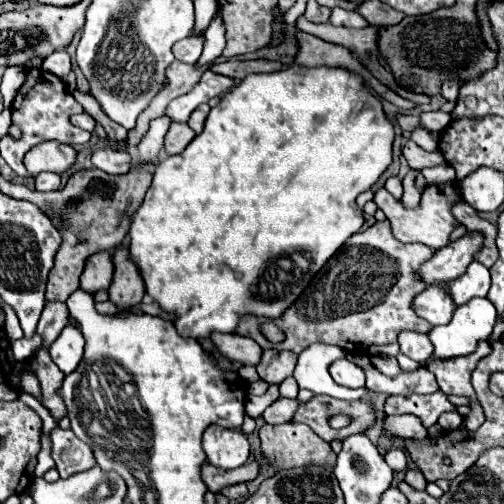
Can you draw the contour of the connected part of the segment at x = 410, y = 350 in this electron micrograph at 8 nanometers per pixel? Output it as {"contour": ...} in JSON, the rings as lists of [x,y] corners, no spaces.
{"contour":[[[405,330],[399,334],[399,346],[401,346],[401,352],[413,358],[415,362],[425,362],[433,354],[431,340],[427,338],[427,334],[419,334],[411,330]]]}

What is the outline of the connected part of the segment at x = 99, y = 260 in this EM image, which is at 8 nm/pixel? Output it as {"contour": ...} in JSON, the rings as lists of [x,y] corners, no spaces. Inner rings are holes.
{"contour":[[[97,252],[87,258],[85,270],[81,274],[81,290],[99,292],[101,288],[109,288],[113,280],[113,262],[109,252]]]}

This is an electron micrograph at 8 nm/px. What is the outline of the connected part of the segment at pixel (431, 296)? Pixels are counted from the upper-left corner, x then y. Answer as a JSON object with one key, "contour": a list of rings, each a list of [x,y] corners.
{"contour":[[[431,286],[427,290],[423,290],[421,294],[417,294],[413,298],[413,310],[419,318],[427,320],[429,324],[437,326],[437,324],[447,324],[453,316],[455,304],[453,298],[449,294],[445,294],[443,290]]]}

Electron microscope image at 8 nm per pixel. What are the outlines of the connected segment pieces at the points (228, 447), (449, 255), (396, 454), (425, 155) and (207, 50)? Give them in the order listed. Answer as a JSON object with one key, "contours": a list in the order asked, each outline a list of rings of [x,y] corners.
{"contours":[[[[209,426],[203,432],[203,450],[207,454],[207,462],[233,470],[243,466],[249,458],[249,442],[241,430],[229,430],[221,426]]],[[[467,232],[455,242],[449,242],[445,248],[437,250],[427,264],[421,268],[421,276],[433,284],[433,282],[451,282],[457,276],[461,276],[467,266],[473,262],[475,254],[483,246],[485,236],[481,232]]],[[[397,448],[389,450],[385,454],[385,462],[391,466],[393,472],[405,472],[407,470],[407,454],[403,450],[397,450]]],[[[407,142],[405,144],[405,148],[403,148],[403,156],[407,158],[407,162],[409,162],[409,166],[413,168],[413,170],[421,170],[421,168],[425,168],[425,166],[439,166],[439,164],[447,164],[445,162],[445,156],[443,156],[443,152],[437,148],[435,152],[427,152],[427,150],[423,150],[423,148],[419,148],[415,142]]],[[[215,12],[213,20],[205,32],[205,48],[203,48],[201,58],[197,60],[197,66],[207,64],[209,60],[217,58],[223,50],[225,50],[225,24],[219,18],[219,12]]]]}

